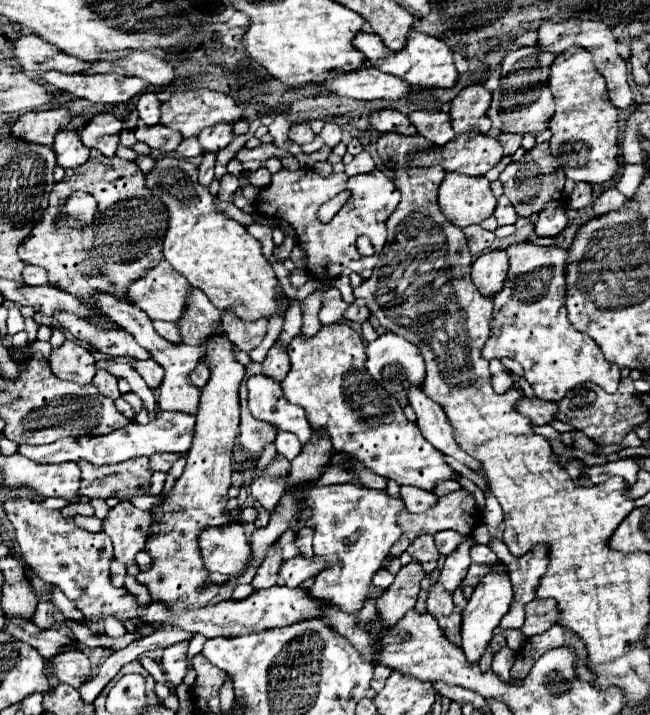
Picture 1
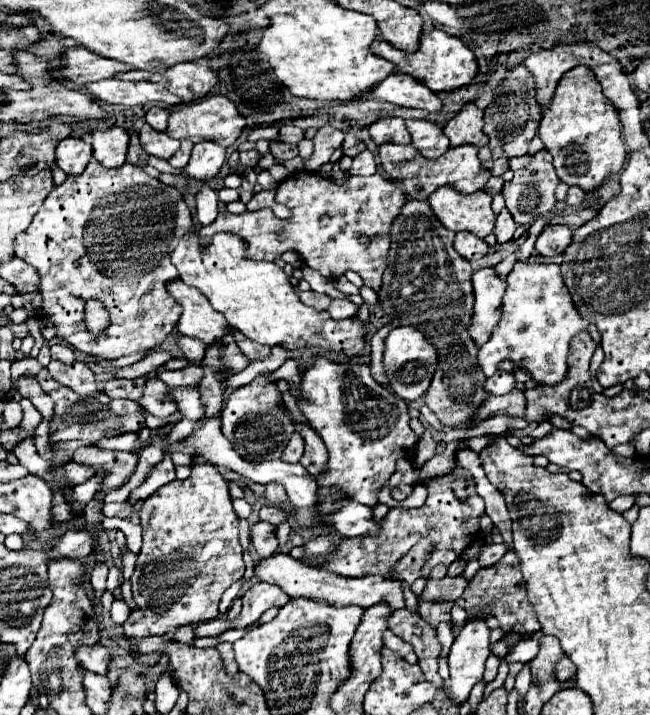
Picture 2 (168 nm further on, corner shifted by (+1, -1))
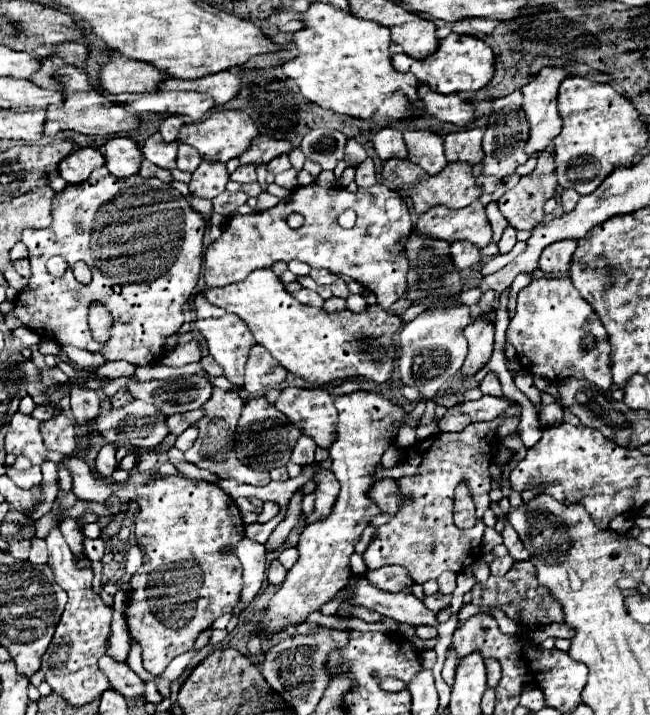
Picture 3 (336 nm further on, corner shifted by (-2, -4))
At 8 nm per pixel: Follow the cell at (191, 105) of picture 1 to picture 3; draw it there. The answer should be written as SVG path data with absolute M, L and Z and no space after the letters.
M224 109L224 111L212 111L210 117L206 117L204 121L182 125L182 129L178 133L178 141L196 147L204 159L228 161L232 157L242 155L244 149L248 149L252 137L256 137L256 135L258 135L258 129L256 129L254 121L248 117L248 113Z

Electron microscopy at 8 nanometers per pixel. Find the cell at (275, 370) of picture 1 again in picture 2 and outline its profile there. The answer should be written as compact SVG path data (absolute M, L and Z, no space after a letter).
M259 376L251 384L233 390L229 402L221 412L223 434L229 438L231 446L241 454L241 458L249 462L281 458L285 446L289 444L289 438L293 434L293 422L287 414L285 418L277 418L277 392L277 386L269 384L267 376Z

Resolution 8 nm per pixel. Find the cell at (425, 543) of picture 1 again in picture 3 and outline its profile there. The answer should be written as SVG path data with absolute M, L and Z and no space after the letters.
M442 573L438 577L438 585L442 593L452 593L456 589L456 575L454 573Z

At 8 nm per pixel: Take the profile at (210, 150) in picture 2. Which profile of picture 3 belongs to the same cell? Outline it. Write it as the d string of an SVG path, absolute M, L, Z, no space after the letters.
M202 159L198 169L192 173L190 181L190 193L206 199L214 199L218 193L224 191L228 183L228 171L226 165L220 161L208 161Z

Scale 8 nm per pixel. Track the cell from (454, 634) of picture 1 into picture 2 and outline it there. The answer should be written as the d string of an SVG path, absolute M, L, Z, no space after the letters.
M419 602L419 614L425 622L429 622L431 626L437 626L439 622L443 620L449 620L451 622L451 610L453 602Z

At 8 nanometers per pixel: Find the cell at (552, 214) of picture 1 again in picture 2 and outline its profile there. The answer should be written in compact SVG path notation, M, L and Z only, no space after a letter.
M545 226L537 238L535 252L539 256L557 256L563 254L571 244L573 230L569 226Z

